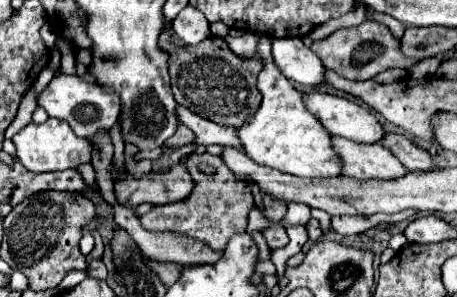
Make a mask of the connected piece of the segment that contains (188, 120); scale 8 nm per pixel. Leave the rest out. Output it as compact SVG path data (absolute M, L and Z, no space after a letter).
M178 107L176 109L178 113L178 119L196 133L196 143L200 145L210 145L210 143L216 143L216 145L232 145L236 149L240 149L240 141L236 137L236 129L234 127L224 127L224 125L216 125L184 107Z

